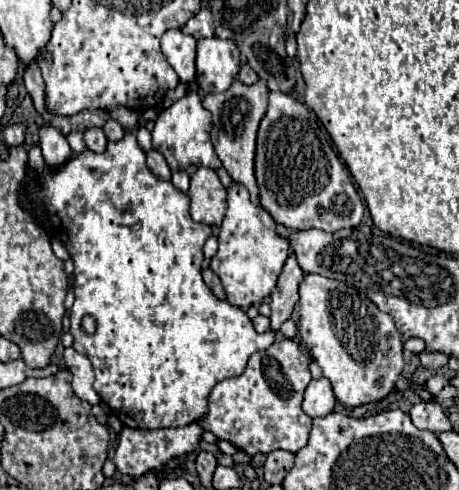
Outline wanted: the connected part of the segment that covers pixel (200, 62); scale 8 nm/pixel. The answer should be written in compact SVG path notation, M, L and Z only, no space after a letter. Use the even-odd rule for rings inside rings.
M201 39L197 43L197 85L201 93L221 93L231 87L241 61L231 39Z

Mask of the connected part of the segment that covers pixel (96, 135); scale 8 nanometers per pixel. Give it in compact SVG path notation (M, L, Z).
M93 127L93 129L87 129L87 131L85 131L85 143L87 143L87 149L101 153L101 151L105 151L105 147L107 147L107 137L105 137L103 129Z

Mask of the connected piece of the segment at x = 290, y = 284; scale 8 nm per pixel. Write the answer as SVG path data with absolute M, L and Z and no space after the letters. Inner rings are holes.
M291 253L281 275L279 275L279 281L277 281L277 287L275 291L271 293L271 329L279 331L281 323L285 323L291 313L293 313L293 307L299 299L299 293L297 293L297 287L303 279L303 271L301 267L297 265L297 259L295 255Z

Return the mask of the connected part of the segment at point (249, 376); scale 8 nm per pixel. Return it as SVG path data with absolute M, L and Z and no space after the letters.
M277 339L269 349L257 351L255 355L251 355L247 369L239 377L225 379L213 387L209 397L209 413L203 421L199 421L199 425L205 431L215 433L219 439L225 439L237 445L237 449L249 453L251 457L255 453L267 455L275 449L297 453L309 441L309 431L311 431L311 417L305 415L301 409L303 391L311 383L309 363L311 363L309 353L301 351L293 339Z

